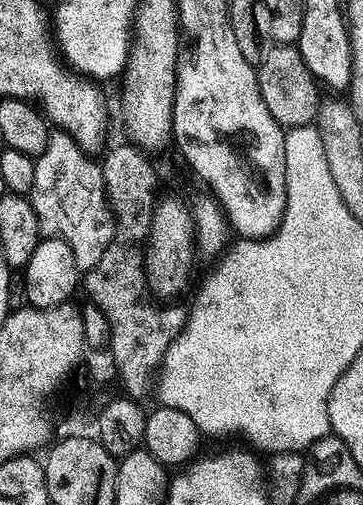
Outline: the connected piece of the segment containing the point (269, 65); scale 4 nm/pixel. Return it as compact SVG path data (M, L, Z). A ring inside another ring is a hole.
M290 44L269 47L260 57L256 77L258 78L258 90L262 94L262 102L266 102L266 110L274 114L281 128L287 130L306 126L317 119L322 107L322 101L320 101L322 88L306 66L299 47Z

